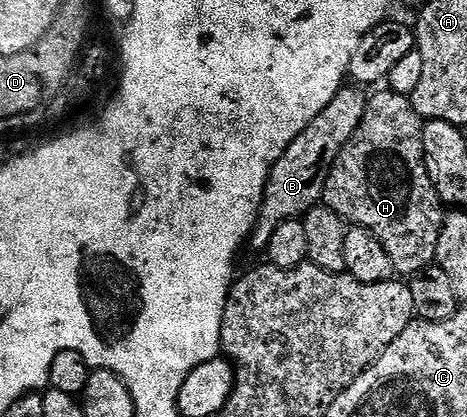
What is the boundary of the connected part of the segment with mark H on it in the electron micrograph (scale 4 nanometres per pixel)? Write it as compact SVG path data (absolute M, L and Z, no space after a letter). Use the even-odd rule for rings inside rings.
M391 91L383 92L368 97L366 115L362 115L358 131L354 131L346 147L342 147L326 179L322 201L339 217L343 217L345 222L370 230L380 240L382 247L386 247L386 255L390 255L390 263L394 263L397 274L415 275L436 260L438 235L442 231L446 209L428 174L428 163L424 159L424 118L416 114L409 98Z

